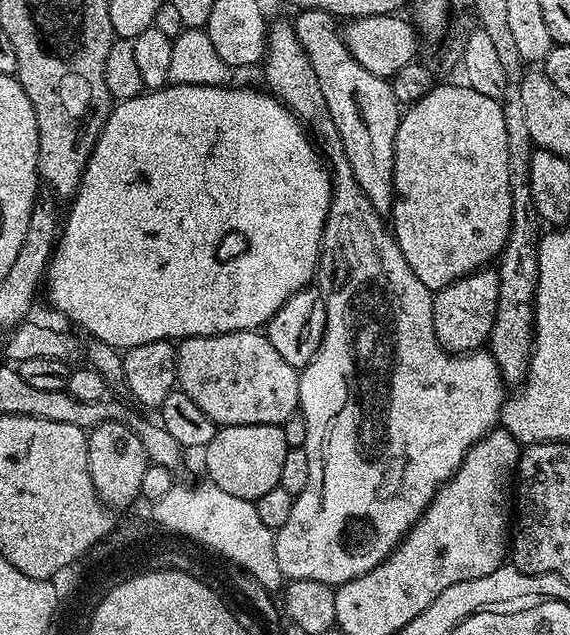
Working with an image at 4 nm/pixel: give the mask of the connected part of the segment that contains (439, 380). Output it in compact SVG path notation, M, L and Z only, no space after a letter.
M287 21L269 22L266 31L266 52L260 62L260 70L266 76L269 92L277 97L299 121L308 126L308 132L321 156L328 162L328 172L332 178L330 190L330 206L326 216L326 226L322 232L322 247L318 255L316 270L316 285L326 299L326 330L322 346L306 368L301 370L298 382L300 383L300 399L298 404L304 419L308 423L305 451L308 455L308 483L304 491L296 494L292 503L292 511L284 527L280 527L274 534L275 553L279 570L283 578L290 581L312 579L316 583L324 583L337 587L372 571L372 567L382 564L382 560L402 542L406 532L420 519L422 512L430 506L430 501L442 486L459 467L462 460L481 437L485 437L491 429L499 424L504 404L504 382L502 372L490 358L489 352L475 351L465 355L448 353L436 339L436 331L432 323L432 307L434 306L434 293L408 267L408 259L400 251L393 232L388 228L379 213L368 203L368 197L356 183L356 175L352 175L352 167L346 158L344 143L340 139L340 131L336 131L336 123L332 123L328 107L324 103L324 91L320 91L320 83L316 80L316 71L312 71L312 63L308 51L300 43L293 24Z

